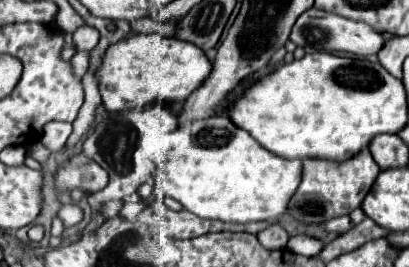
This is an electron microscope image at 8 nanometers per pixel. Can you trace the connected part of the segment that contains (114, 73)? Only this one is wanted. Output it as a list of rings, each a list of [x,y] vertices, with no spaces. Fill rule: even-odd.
[[[136,34],[136,36],[128,36],[116,44],[112,44],[102,60],[100,66],[100,94],[102,94],[102,102],[104,108],[108,112],[124,112],[124,110],[132,110],[132,108],[150,108],[158,102],[184,102],[194,90],[198,90],[204,80],[210,76],[212,72],[212,60],[206,56],[206,52],[198,46],[194,46],[192,42],[184,42],[184,40],[176,40],[176,38],[164,38],[160,34]]]

